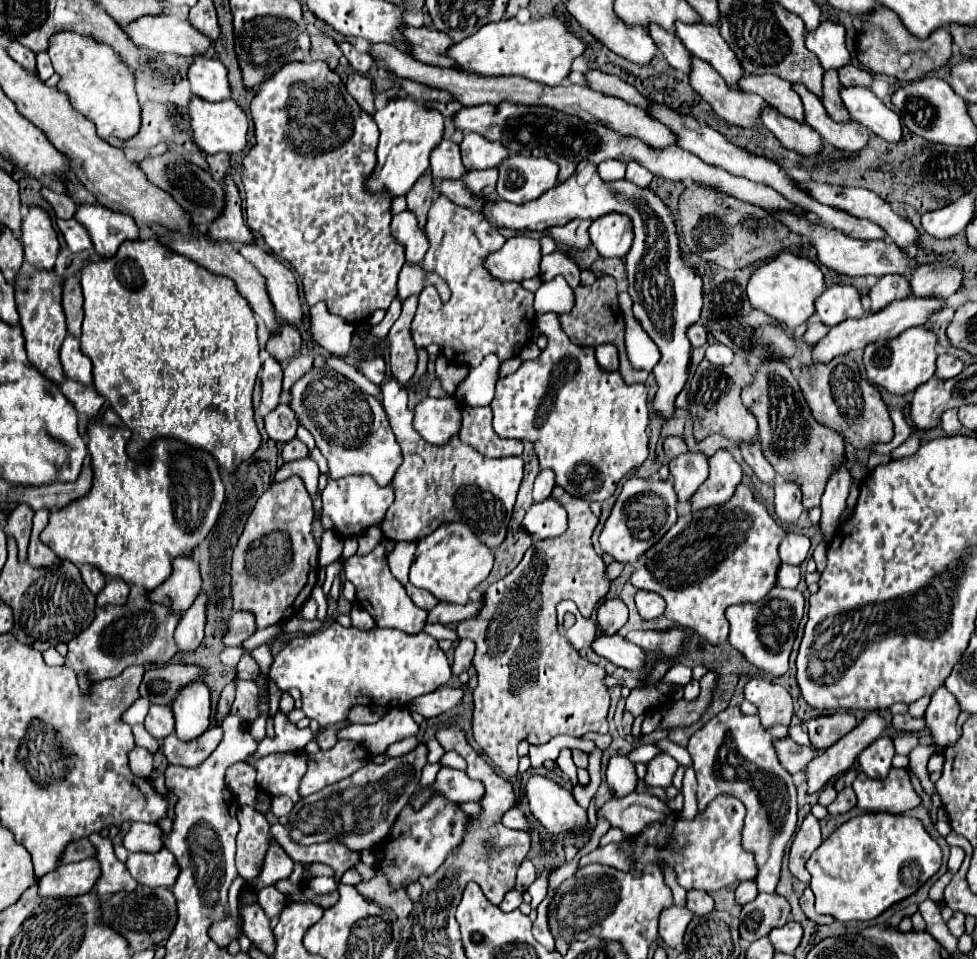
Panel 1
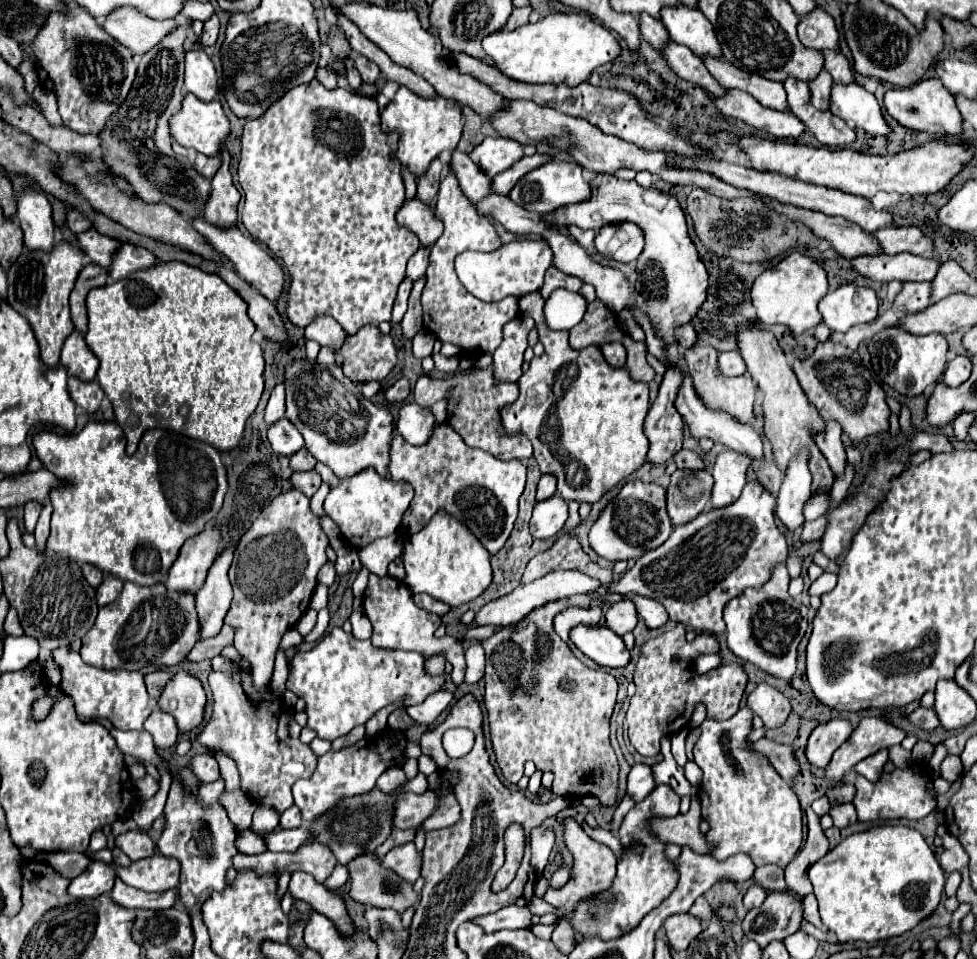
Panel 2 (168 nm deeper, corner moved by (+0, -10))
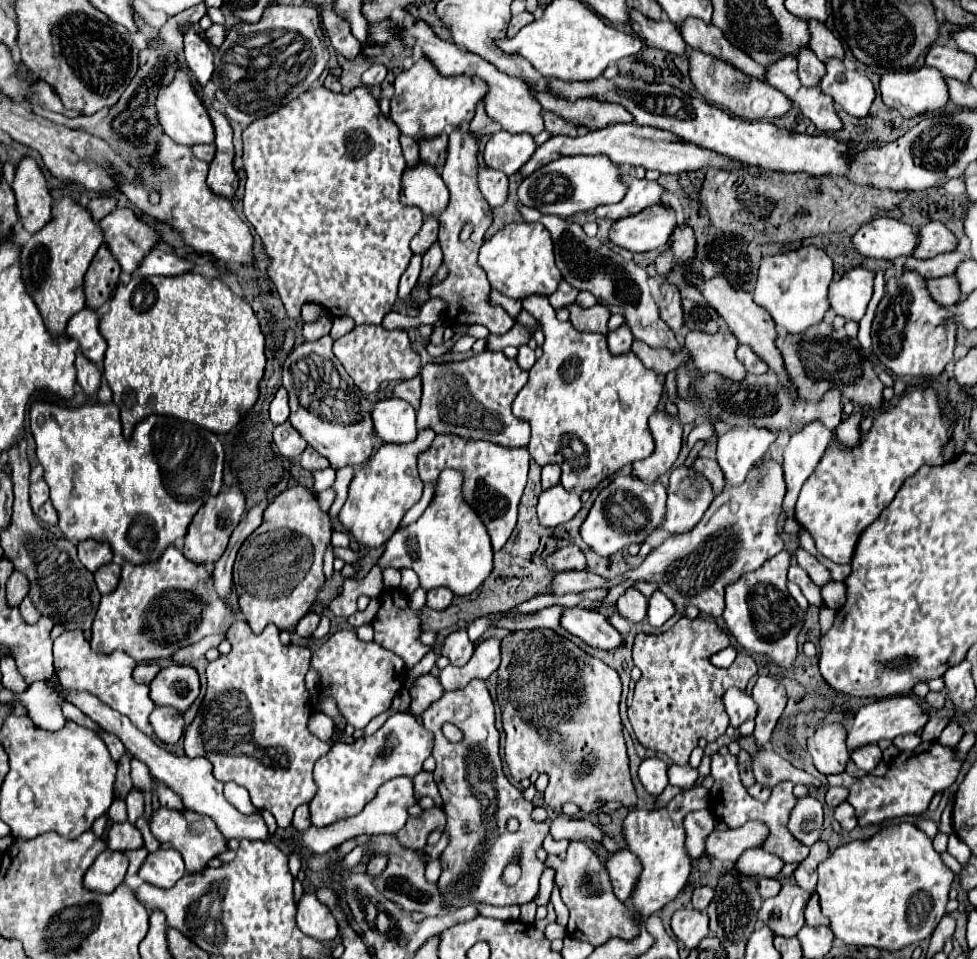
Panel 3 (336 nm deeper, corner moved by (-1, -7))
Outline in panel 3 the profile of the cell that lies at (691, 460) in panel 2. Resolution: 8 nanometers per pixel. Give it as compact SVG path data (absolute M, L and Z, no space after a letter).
M697 457L697 459L693 461L693 469L697 469L699 473L703 473L703 475L711 481L715 495L719 495L719 493L723 491L723 487L725 487L725 479L723 479L723 473L719 473L719 465L717 465L717 461L713 461L713 459L705 459L705 457Z

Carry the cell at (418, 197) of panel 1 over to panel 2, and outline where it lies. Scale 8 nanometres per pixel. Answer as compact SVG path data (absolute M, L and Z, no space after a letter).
M436 158L430 168L418 178L418 198L422 202L434 202L436 194L438 194L438 186L440 186L440 176L442 176L442 162Z

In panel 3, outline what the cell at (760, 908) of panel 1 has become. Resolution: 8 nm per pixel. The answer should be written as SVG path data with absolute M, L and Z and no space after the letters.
M785 883L779 891L779 895L765 899L757 917L769 929L773 929L775 935L781 937L795 937L797 931L805 925L803 909L809 901L811 893L803 891L795 883Z

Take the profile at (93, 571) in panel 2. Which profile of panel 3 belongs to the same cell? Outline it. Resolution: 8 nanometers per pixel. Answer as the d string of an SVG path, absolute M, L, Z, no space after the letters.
M91 539L79 543L77 549L79 549L79 561L81 561L91 573L95 573L99 567L111 563L111 559L113 559L113 553L111 553L109 545L97 543L97 541L91 541Z

